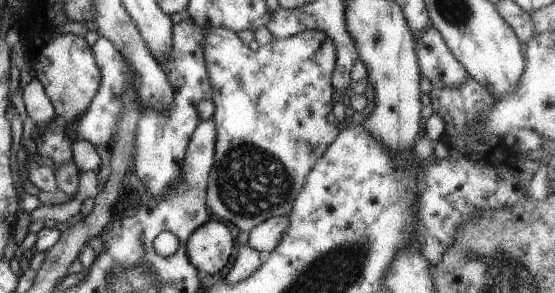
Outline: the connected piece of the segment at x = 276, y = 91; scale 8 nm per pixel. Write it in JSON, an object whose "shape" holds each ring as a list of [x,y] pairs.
{"shape":[[[224,26],[210,28],[207,32],[206,44],[204,44],[204,60],[206,60],[208,74],[210,74],[212,88],[214,88],[212,102],[216,106],[216,110],[214,111],[213,118],[216,122],[218,134],[215,143],[214,164],[212,164],[213,168],[210,170],[208,183],[206,184],[207,208],[209,209],[209,213],[214,214],[220,221],[227,220],[236,225],[240,230],[250,232],[254,226],[258,226],[258,224],[261,224],[264,220],[268,220],[268,218],[288,215],[288,212],[292,210],[292,204],[294,204],[298,192],[300,192],[302,186],[304,186],[308,172],[316,166],[316,162],[318,162],[320,156],[326,152],[326,148],[328,148],[328,146],[336,140],[336,136],[340,134],[340,128],[334,124],[330,124],[326,118],[330,112],[333,112],[333,107],[336,104],[334,102],[335,89],[331,84],[332,72],[334,72],[334,66],[336,65],[336,46],[334,46],[334,42],[332,42],[324,32],[306,30],[286,39],[273,38],[272,42],[260,46],[260,48],[254,52],[249,46],[242,43],[237,33],[234,33],[228,28],[224,28]]]}

